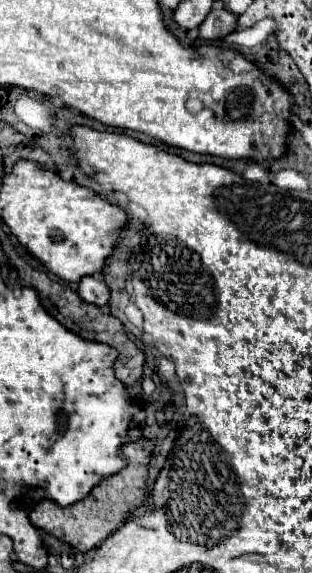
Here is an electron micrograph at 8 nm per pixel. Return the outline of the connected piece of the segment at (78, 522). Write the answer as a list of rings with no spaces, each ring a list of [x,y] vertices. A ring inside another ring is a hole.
[[[149,439],[125,443],[121,447],[121,457],[125,457],[125,461],[127,461],[125,469],[121,469],[113,477],[105,477],[105,481],[95,485],[91,489],[91,493],[85,499],[81,499],[81,503],[73,503],[71,507],[61,507],[49,499],[35,503],[29,509],[31,523],[45,529],[53,537],[69,543],[77,551],[87,553],[89,549],[99,545],[111,531],[115,531],[117,525],[123,523],[127,519],[127,515],[135,511],[137,505],[143,503],[143,487],[145,487],[145,479],[147,479],[147,463],[149,463],[151,451],[153,451],[153,441],[149,441]]]

